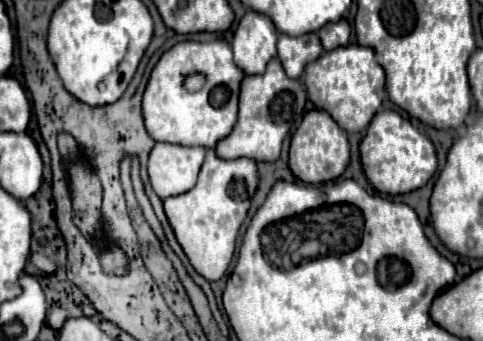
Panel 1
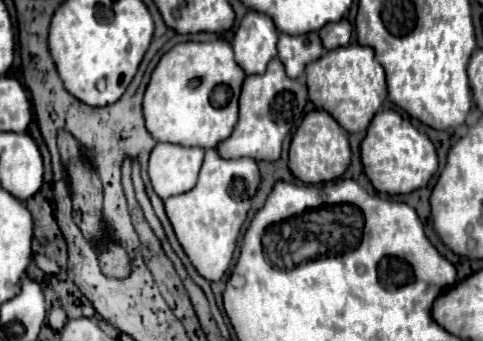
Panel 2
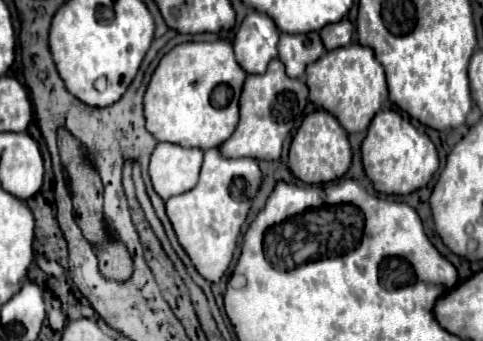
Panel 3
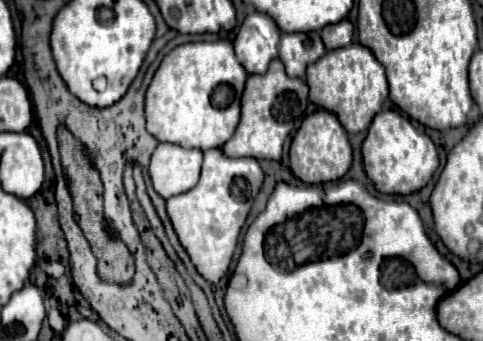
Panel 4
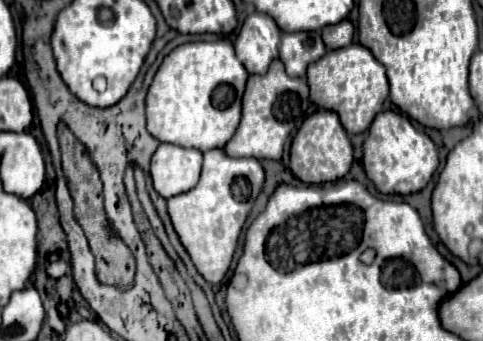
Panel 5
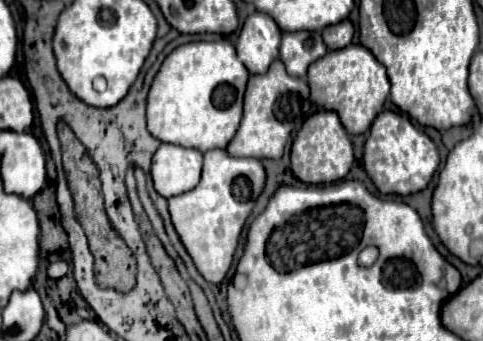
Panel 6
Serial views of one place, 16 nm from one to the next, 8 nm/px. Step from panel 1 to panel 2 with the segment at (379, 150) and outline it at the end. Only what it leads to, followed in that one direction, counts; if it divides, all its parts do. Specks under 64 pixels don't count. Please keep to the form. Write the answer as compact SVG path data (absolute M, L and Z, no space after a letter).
M396 110L378 112L372 118L360 150L366 176L370 178L372 186L384 194L410 194L426 186L432 174L438 170L438 156L430 138L418 132L410 120Z

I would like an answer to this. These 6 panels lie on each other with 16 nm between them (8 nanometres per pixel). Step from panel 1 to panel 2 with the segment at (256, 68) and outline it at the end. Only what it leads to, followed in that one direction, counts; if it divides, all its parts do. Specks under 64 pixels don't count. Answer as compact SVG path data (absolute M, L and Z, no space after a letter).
M248 12L232 40L234 58L246 74L264 74L268 62L278 54L276 44L278 32L272 18Z

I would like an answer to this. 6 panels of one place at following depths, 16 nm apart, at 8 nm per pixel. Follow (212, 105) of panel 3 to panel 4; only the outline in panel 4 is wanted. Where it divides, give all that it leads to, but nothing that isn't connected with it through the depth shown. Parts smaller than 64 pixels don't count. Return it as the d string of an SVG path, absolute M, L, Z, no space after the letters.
M221 38L216 42L188 42L164 56L146 92L146 128L158 142L184 148L222 148L240 122L240 98L248 72L240 68L233 44Z

